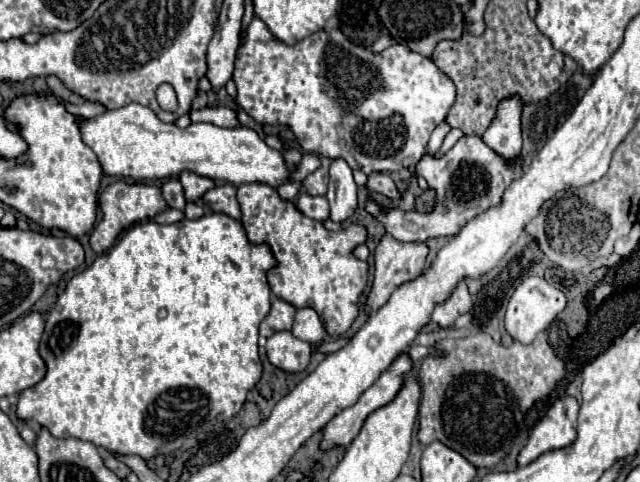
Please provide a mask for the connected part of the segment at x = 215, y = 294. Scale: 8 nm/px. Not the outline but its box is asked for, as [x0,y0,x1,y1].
[17,212,275,460]

